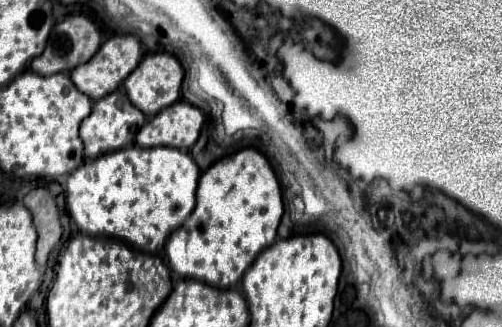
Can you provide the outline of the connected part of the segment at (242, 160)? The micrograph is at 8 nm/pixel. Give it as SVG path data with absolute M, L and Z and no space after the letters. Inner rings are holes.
M244 149L214 163L198 183L196 209L166 243L168 265L174 273L226 289L238 283L262 249L274 243L284 213L276 175L256 149Z

